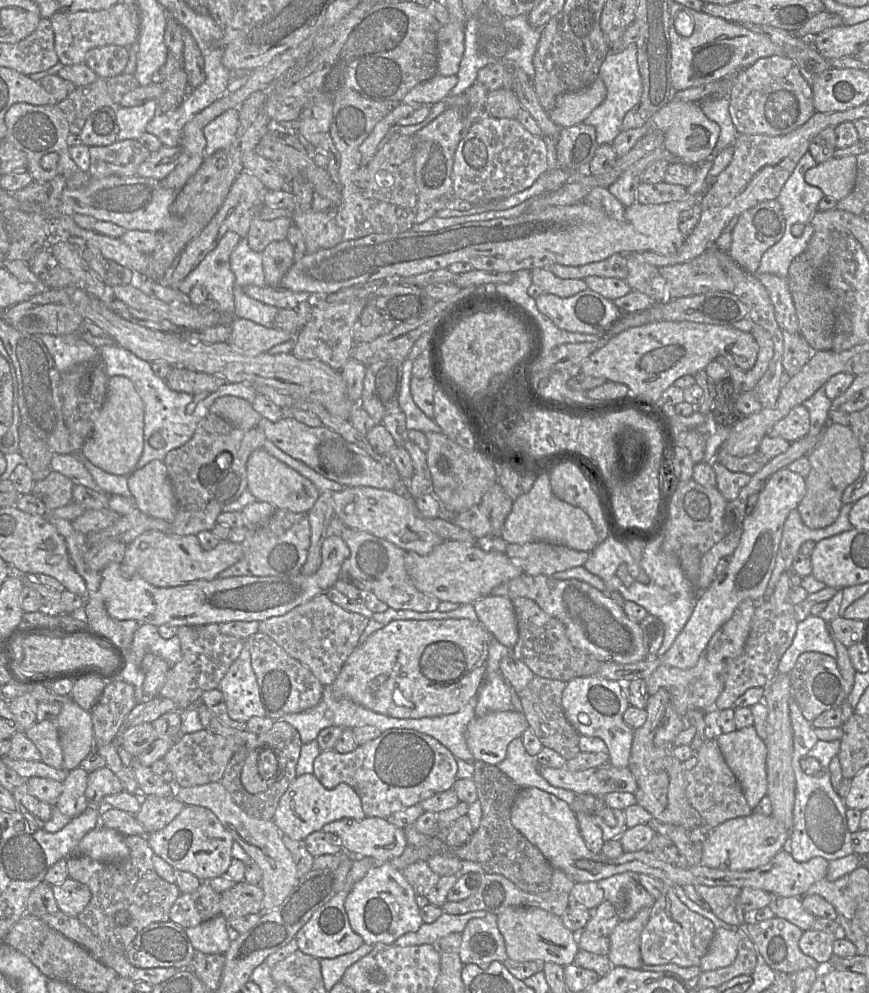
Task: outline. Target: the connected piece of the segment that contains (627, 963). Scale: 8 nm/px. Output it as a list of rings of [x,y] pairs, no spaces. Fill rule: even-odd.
[[[643,908],[632,919],[619,921],[612,931],[608,957],[612,966],[642,969],[640,936],[650,918],[650,908]]]

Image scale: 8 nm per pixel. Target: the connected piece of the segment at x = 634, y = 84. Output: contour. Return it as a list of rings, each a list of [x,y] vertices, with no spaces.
[[[629,44],[618,53],[608,53],[600,67],[599,76],[606,86],[606,98],[582,124],[595,127],[598,145],[611,145],[621,131],[625,114],[640,101],[642,95],[643,86],[637,63],[637,47]]]

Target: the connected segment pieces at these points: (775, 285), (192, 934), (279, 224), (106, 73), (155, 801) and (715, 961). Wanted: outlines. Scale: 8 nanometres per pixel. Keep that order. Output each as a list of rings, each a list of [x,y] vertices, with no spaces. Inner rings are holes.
[[[763,273],[758,274],[757,278],[770,296],[779,327],[790,333],[800,333],[796,309],[788,287],[788,277],[784,279],[774,274]]]
[[[218,915],[195,927],[186,928],[185,932],[196,951],[206,954],[225,954],[231,943],[226,923],[227,919]]]
[[[255,217],[247,234],[249,247],[255,252],[262,253],[271,242],[287,239],[287,232],[292,224],[293,221],[285,217],[273,220]]]
[[[106,45],[89,51],[85,63],[98,77],[109,78],[123,74],[129,55],[128,47]]]
[[[141,795],[141,808],[135,815],[147,834],[163,829],[171,823],[186,806],[176,797]]]
[[[716,928],[707,953],[702,957],[699,968],[702,972],[731,965],[738,951],[738,935],[732,930]]]

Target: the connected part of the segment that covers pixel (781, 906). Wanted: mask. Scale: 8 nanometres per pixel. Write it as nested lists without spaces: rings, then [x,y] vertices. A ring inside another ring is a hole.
[[[770,894],[769,907],[775,916],[787,920],[802,931],[812,929],[816,919],[803,907],[799,897],[783,897]]]

